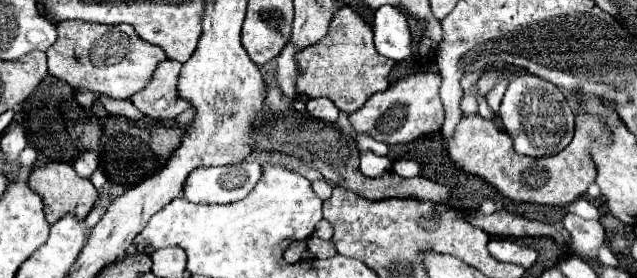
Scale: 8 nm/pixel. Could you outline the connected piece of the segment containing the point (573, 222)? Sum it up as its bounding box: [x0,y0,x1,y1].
[562,214,604,260]

